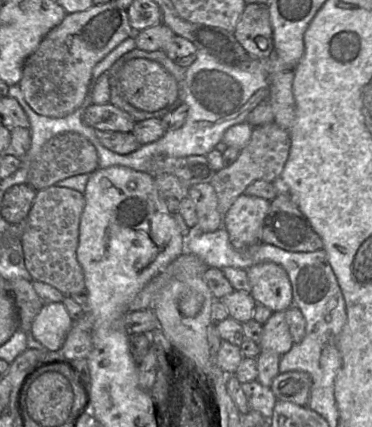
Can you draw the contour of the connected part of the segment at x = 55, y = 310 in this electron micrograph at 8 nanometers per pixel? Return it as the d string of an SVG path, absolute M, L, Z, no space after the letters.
M62 302L44 304L33 320L31 333L45 349L57 352L72 325L73 321Z

